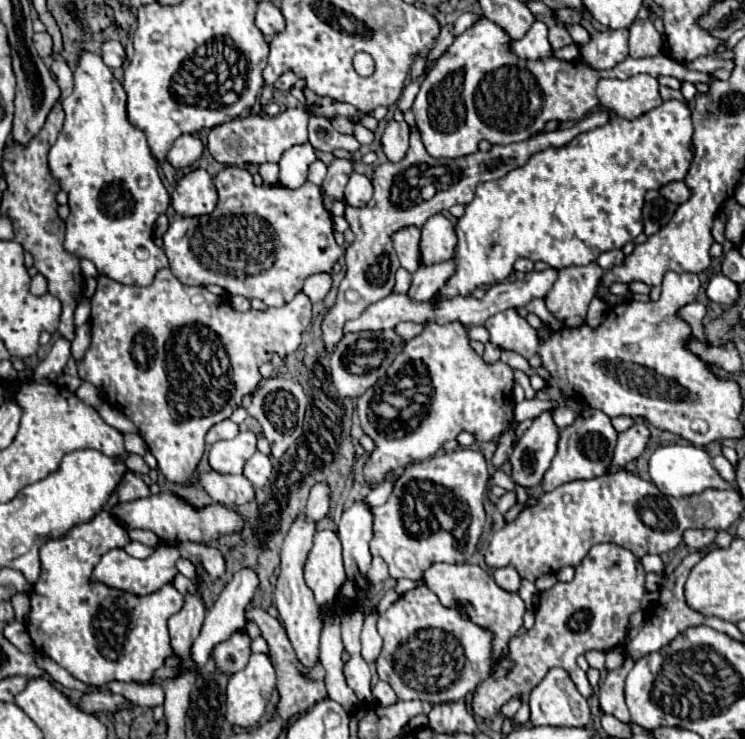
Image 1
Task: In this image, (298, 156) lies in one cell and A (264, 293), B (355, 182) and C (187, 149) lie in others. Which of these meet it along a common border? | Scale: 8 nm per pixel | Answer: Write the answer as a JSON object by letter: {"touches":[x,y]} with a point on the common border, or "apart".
{"A":{"touches":[293,188]},"B":"apart","C":"apart"}

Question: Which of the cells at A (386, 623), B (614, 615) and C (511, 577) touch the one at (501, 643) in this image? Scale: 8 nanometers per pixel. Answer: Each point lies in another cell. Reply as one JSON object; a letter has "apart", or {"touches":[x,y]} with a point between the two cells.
{"A":{"touches":[465,615]},"B":{"touches":[508,645]},"C":{"touches":[500,586]}}

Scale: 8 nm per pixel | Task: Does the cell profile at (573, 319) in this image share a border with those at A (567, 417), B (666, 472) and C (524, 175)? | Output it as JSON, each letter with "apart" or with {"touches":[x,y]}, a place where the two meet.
{"A":"apart","B":"apart","C":{"touches":[577,265]}}

